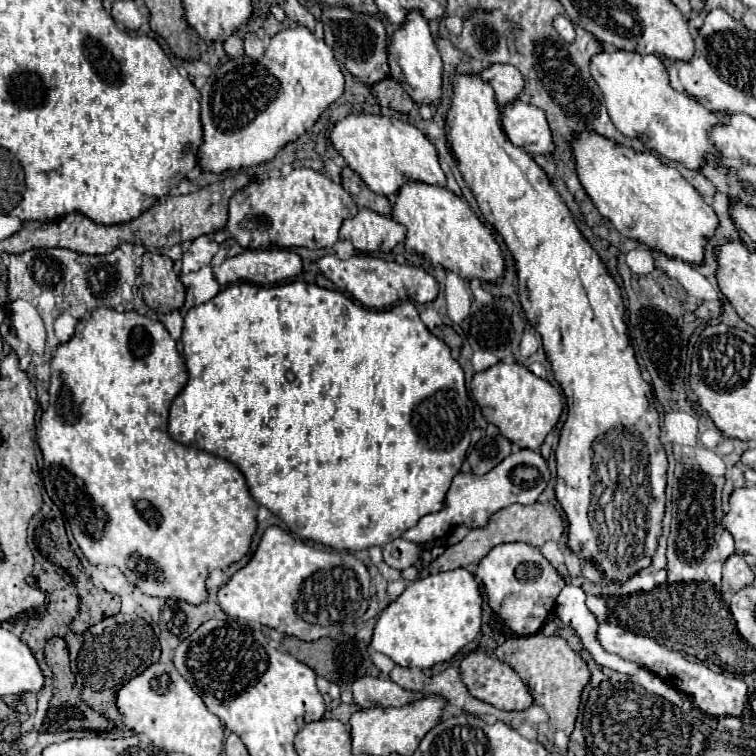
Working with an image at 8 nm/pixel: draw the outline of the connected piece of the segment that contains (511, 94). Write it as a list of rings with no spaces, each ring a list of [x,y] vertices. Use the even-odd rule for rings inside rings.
[[[491,65],[485,71],[481,71],[479,77],[493,87],[499,105],[507,105],[515,101],[517,95],[521,93],[521,85],[523,85],[521,73],[517,73],[513,65]]]

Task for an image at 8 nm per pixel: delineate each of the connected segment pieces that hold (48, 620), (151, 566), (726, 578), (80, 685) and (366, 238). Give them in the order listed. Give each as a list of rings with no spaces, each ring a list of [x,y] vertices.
[[[75,585],[73,587],[61,587],[61,593],[55,595],[55,601],[47,603],[45,613],[33,617],[25,625],[21,639],[33,651],[39,667],[41,667],[41,661],[45,661],[43,645],[47,643],[47,639],[53,635],[65,633],[65,629],[69,629],[71,619],[77,615],[78,611],[79,597],[75,591]]]
[[[97,307],[91,311],[89,319],[79,319],[73,337],[67,343],[61,343],[51,359],[51,385],[49,385],[49,407],[43,411],[41,421],[37,425],[37,443],[43,453],[43,483],[51,501],[63,511],[71,533],[89,559],[91,565],[115,565],[121,573],[135,583],[143,593],[155,597],[171,597],[189,601],[191,605],[199,605],[207,597],[205,577],[213,569],[225,569],[229,563],[243,559],[249,551],[251,537],[257,529],[257,509],[259,505],[253,501],[243,473],[231,463],[211,453],[205,453],[197,447],[187,447],[173,441],[167,433],[167,417],[173,397],[187,383],[187,367],[185,361],[177,353],[177,345],[171,339],[165,325],[157,319],[139,315],[137,311],[115,311],[109,307]]]
[[[731,555],[723,563],[723,579],[721,579],[721,589],[737,593],[739,589],[747,587],[753,583],[753,571],[751,567],[743,561],[741,555]]]
[[[125,613],[107,617],[99,625],[89,627],[81,635],[67,631],[65,641],[71,655],[71,671],[75,675],[75,687],[79,689],[81,699],[93,711],[105,715],[109,721],[121,717],[115,705],[115,689],[125,685],[137,673],[143,673],[149,665],[157,663],[161,655],[161,647],[151,625],[137,615]]]
[[[359,209],[355,217],[343,221],[339,237],[349,239],[363,253],[389,253],[405,239],[405,227],[371,209]]]

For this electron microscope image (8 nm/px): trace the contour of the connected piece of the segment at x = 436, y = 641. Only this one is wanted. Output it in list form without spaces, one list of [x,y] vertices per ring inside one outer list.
[[[463,567],[421,577],[377,619],[371,647],[391,657],[401,667],[429,669],[435,663],[453,659],[481,629],[483,595],[475,575]]]

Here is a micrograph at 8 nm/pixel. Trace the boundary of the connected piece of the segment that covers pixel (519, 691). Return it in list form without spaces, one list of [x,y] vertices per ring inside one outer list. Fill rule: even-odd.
[[[473,651],[465,655],[459,665],[459,675],[475,699],[485,701],[497,709],[523,711],[529,705],[533,705],[533,697],[529,697],[529,689],[525,689],[525,683],[521,681],[521,677],[517,677],[517,673],[509,665],[505,665],[497,657],[489,657],[485,651]]]

